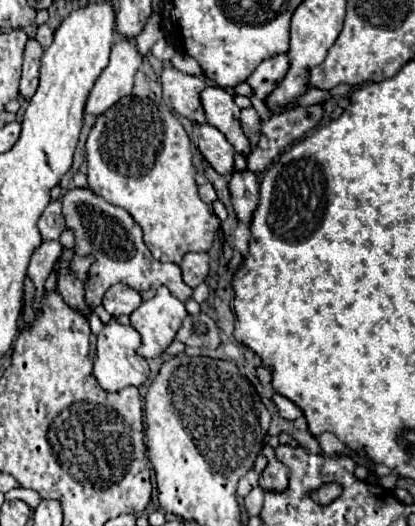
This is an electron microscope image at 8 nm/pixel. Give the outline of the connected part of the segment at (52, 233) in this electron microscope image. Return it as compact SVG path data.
M59 200L57 202L51 202L45 208L45 212L43 212L37 228L39 228L39 234L41 234L41 240L43 242L59 240L61 232L65 230L65 220L63 220L62 206Z

